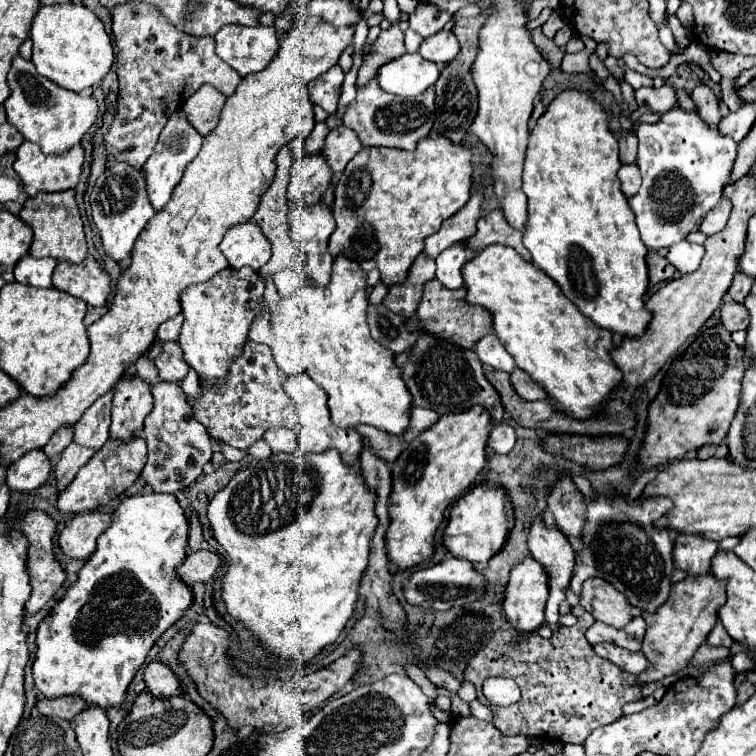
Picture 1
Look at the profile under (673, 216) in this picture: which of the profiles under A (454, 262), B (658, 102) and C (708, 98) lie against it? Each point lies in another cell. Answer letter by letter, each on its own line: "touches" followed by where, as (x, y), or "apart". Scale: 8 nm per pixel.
A: apart
B: touches (669, 109)
C: touches (704, 120)

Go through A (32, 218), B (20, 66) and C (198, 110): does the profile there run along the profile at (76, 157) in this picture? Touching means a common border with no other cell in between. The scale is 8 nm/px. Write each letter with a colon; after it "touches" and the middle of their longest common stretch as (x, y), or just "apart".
A: touches (51, 192)
B: touches (49, 153)
C: apart

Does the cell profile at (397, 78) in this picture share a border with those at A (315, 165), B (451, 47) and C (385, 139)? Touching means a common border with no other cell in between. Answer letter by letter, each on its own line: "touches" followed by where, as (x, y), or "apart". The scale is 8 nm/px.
A: apart
B: touches (429, 59)
C: touches (396, 94)

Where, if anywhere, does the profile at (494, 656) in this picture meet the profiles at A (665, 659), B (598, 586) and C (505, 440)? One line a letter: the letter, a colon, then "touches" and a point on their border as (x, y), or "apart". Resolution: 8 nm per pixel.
A: touches (636, 684)
B: touches (587, 611)
C: apart

